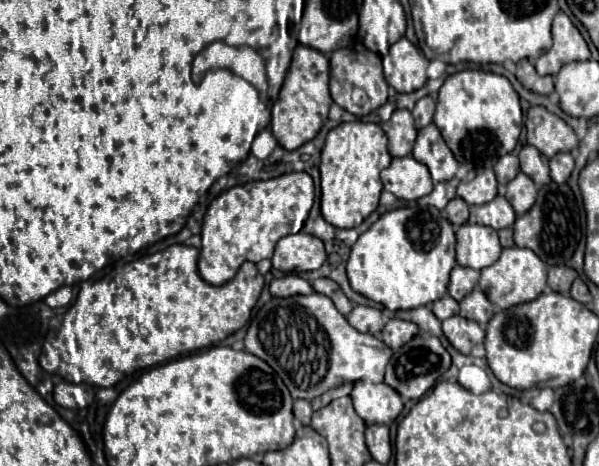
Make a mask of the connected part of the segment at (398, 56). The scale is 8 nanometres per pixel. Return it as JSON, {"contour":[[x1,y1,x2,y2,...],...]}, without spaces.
{"contour":[[406,37,396,41,382,58,384,77,398,93,412,93,426,83,428,59]]}

